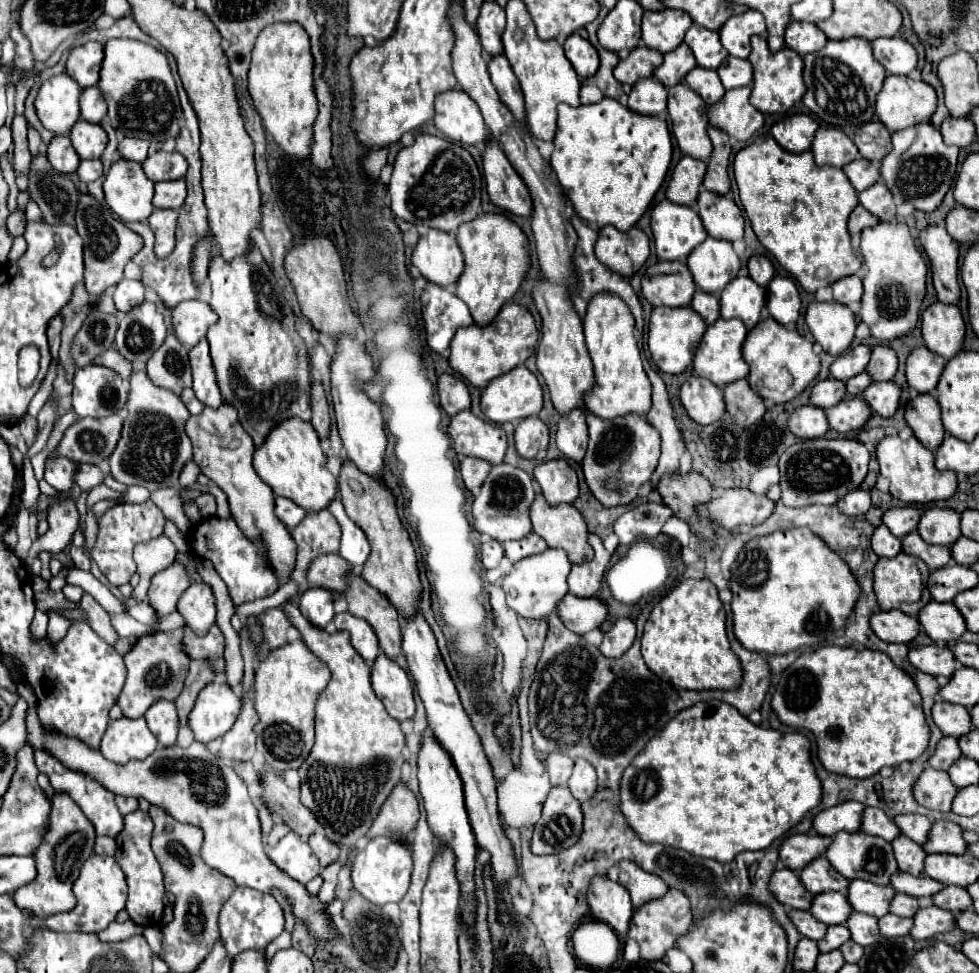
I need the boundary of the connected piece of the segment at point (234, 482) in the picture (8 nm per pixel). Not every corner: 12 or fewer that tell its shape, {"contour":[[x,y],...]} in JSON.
{"contour":[[222,402],[190,416],[194,462],[224,490],[242,534],[290,580],[296,544],[254,442]]}

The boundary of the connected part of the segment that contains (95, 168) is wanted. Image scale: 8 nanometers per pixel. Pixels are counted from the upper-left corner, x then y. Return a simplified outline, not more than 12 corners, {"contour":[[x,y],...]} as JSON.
{"contour":[[80,160],[76,170],[80,182],[102,176],[100,160]]}

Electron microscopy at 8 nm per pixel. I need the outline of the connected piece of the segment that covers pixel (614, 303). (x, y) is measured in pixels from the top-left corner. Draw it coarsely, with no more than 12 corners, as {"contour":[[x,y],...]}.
{"contour":[[596,294],[584,336],[602,420],[648,414],[650,382],[634,318],[614,294]]}

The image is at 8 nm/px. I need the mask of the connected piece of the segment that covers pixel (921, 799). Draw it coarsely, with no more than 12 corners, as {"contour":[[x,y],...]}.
{"contour":[[924,768],[914,786],[918,804],[950,812],[958,788],[946,772]]}

